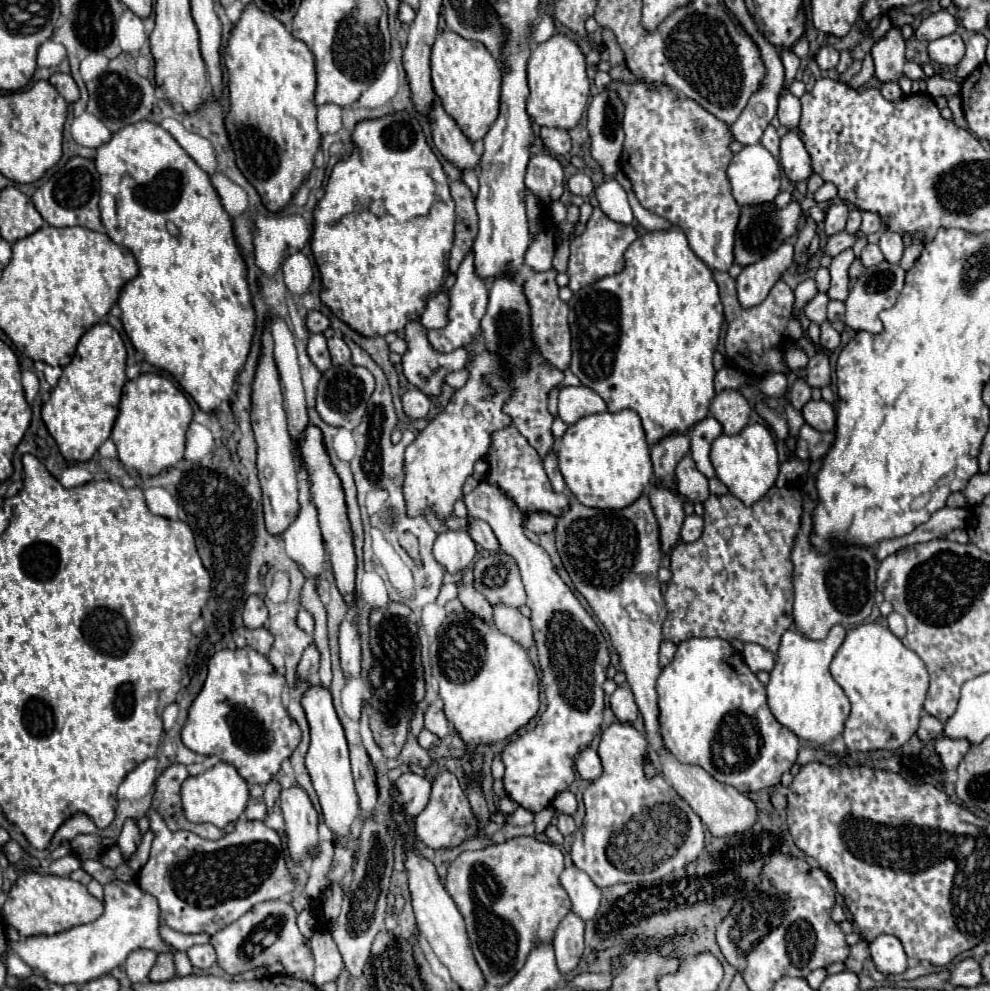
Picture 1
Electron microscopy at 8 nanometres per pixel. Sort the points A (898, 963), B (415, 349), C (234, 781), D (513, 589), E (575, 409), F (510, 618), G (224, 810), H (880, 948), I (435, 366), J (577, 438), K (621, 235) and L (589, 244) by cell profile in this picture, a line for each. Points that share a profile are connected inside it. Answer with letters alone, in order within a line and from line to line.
A H
B I
C G
D
E
F
J
K L

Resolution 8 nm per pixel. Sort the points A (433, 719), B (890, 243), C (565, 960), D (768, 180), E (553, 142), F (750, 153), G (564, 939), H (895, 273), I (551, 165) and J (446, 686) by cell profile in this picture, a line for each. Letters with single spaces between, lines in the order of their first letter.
A
B
C G
D F
E
H
I
J

